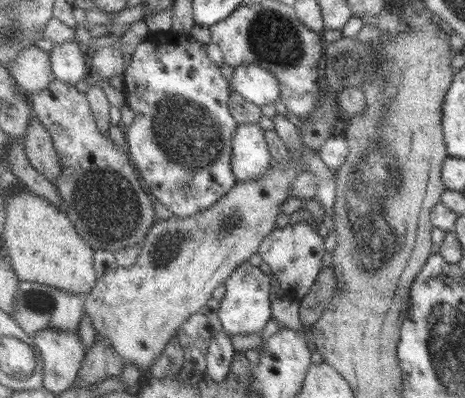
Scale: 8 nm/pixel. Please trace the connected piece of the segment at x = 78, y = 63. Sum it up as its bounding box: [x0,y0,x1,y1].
[51,40,92,85]

